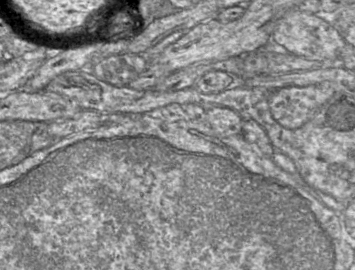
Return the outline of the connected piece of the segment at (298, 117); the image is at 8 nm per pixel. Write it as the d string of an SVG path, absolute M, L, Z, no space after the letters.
M331 82L305 87L289 86L270 91L271 115L287 129L303 126L336 93Z

